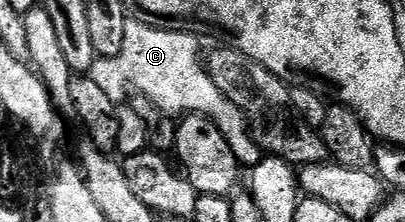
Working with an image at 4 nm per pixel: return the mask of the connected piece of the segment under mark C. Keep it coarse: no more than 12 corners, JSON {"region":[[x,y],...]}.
{"region":[[128,19],[122,72],[89,72],[121,105],[206,116],[239,165],[264,153],[190,32]]}

